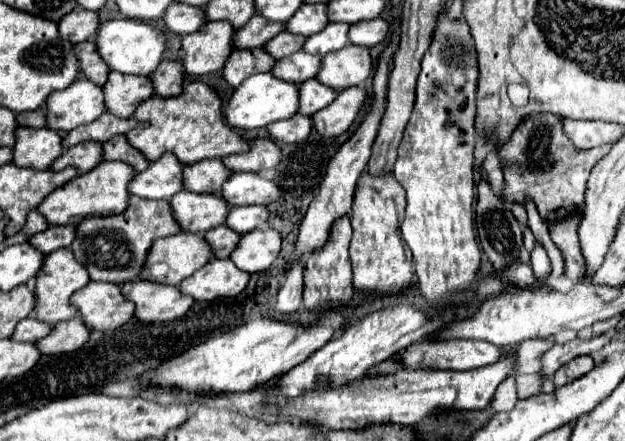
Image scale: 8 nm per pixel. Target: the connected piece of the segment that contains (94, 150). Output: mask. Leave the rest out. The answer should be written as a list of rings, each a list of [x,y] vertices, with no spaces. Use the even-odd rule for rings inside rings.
[[[83,142],[83,144],[77,144],[77,146],[65,150],[63,156],[59,160],[55,160],[51,170],[63,170],[65,166],[75,166],[83,174],[83,172],[93,170],[101,160],[103,160],[103,144],[101,142]]]

